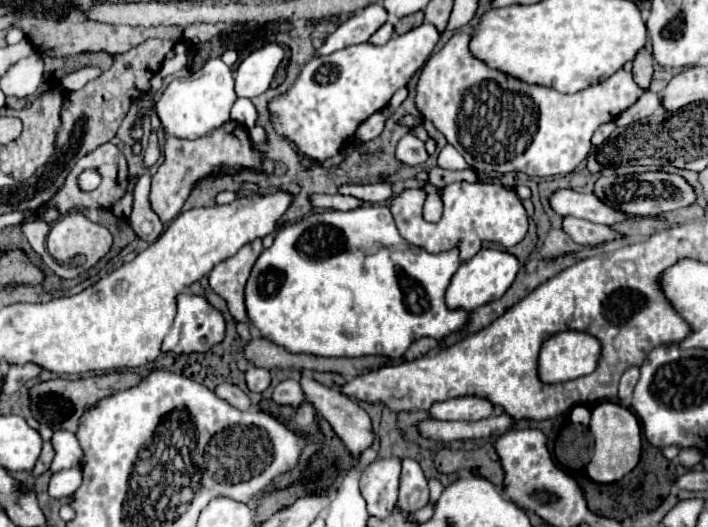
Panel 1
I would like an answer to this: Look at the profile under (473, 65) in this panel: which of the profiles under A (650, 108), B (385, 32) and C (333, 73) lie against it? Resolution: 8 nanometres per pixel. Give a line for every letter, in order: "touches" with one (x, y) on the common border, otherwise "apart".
A: touches (630, 106)
B: apart
C: touches (427, 59)

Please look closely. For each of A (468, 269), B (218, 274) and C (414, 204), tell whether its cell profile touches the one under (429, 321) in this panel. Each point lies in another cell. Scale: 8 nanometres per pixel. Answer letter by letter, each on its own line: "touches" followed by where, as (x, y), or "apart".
A: touches (447, 289)
B: touches (245, 287)
C: touches (416, 244)

